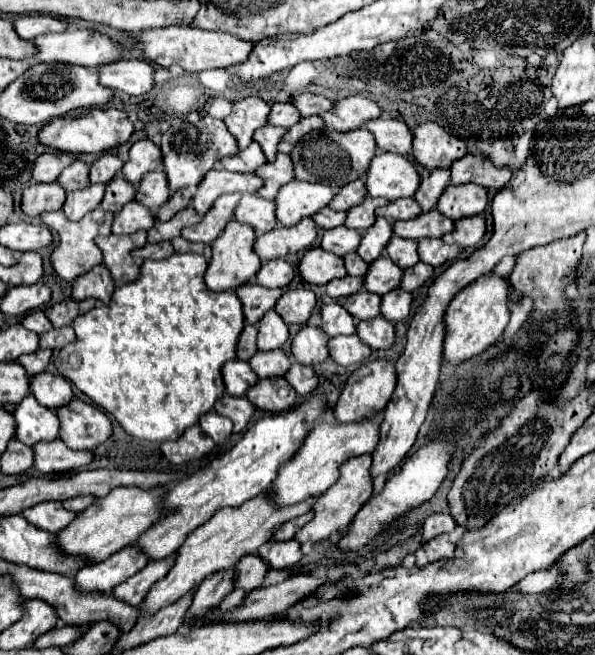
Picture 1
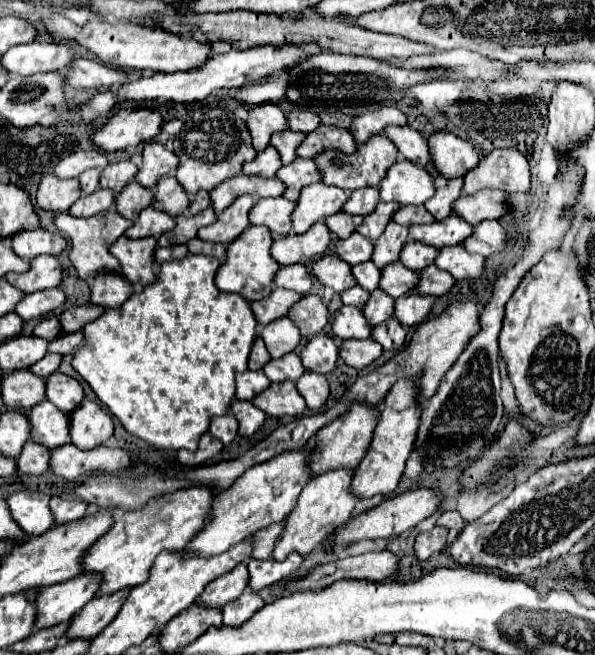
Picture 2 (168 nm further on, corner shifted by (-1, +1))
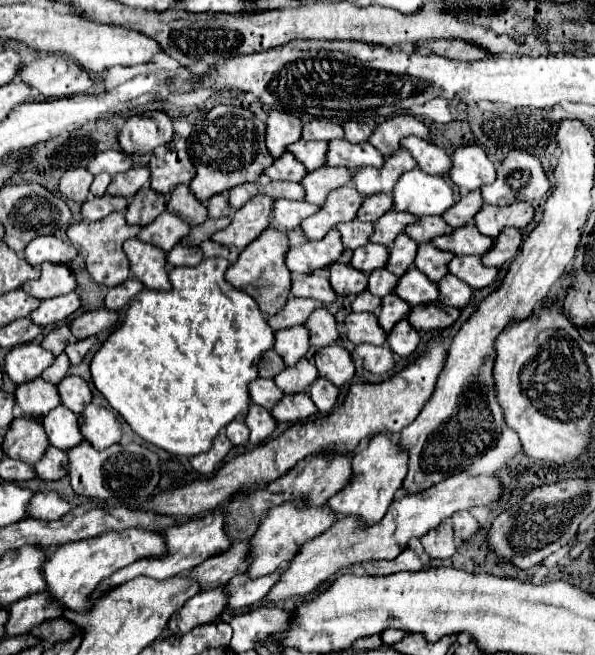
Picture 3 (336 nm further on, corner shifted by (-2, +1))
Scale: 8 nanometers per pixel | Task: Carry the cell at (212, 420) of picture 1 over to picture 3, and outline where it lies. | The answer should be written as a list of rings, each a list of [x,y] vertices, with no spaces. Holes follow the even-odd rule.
[[[233,420],[229,426],[227,426],[227,438],[239,446],[239,444],[245,444],[249,440],[249,428],[243,420]]]

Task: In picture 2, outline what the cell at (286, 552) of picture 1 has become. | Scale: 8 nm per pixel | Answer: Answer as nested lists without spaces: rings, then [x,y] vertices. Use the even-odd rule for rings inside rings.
[[[292,552],[286,560],[276,562],[276,560],[248,560],[248,570],[250,570],[250,588],[252,590],[262,590],[270,584],[282,582],[290,578],[302,564],[302,556],[298,552]]]

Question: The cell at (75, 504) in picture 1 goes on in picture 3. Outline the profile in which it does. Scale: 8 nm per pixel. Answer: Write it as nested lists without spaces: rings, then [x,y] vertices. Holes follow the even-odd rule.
[[[35,492],[31,498],[31,518],[59,520],[69,510],[71,506],[57,492]]]

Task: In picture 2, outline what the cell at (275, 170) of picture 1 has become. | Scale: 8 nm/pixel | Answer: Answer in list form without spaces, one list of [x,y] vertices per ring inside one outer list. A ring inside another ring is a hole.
[[[298,158],[298,160],[294,160],[294,164],[282,166],[278,170],[278,176],[276,178],[286,184],[284,198],[288,198],[292,202],[298,200],[300,188],[322,180],[320,174],[318,174],[318,170],[316,170],[316,164],[312,160],[306,160],[306,158]]]

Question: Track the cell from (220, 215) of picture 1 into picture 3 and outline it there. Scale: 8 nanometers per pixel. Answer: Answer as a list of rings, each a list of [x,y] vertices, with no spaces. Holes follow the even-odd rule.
[[[255,196],[233,214],[229,228],[217,232],[213,240],[223,246],[245,248],[271,226],[271,212],[273,200],[269,196]]]

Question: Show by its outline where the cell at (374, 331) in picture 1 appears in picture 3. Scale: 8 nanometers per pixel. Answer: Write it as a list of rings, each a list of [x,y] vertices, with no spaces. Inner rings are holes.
[[[401,320],[401,322],[389,332],[389,336],[387,336],[387,344],[389,344],[391,350],[393,350],[397,356],[401,356],[401,358],[411,356],[411,354],[417,350],[419,340],[421,340],[419,332],[417,332],[407,320]]]

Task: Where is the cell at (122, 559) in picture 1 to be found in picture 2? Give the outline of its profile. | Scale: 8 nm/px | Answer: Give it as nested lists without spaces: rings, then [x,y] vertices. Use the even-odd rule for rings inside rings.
[[[78,574],[74,580],[42,588],[34,602],[38,608],[36,626],[50,628],[60,622],[68,622],[90,598],[94,598],[94,588],[98,588],[98,576],[86,574]]]

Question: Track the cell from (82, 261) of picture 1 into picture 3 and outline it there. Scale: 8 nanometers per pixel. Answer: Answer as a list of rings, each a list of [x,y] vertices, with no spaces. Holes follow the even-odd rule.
[[[115,212],[115,214],[111,214],[99,222],[87,222],[85,220],[85,222],[73,224],[67,230],[67,238],[73,244],[77,244],[77,248],[85,254],[85,264],[87,264],[87,270],[93,276],[93,280],[111,288],[111,286],[123,284],[123,280],[129,278],[129,260],[123,252],[123,242],[127,238],[137,236],[139,230],[141,230],[141,226],[129,226],[125,222],[125,216],[121,212]]]

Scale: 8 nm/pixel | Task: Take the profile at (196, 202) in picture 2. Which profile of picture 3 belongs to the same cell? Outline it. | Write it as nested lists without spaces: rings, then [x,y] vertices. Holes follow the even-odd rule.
[[[219,194],[219,196],[213,196],[213,198],[207,202],[207,210],[209,210],[209,216],[211,216],[211,218],[229,216],[229,214],[231,214],[229,196],[227,196],[227,194]]]

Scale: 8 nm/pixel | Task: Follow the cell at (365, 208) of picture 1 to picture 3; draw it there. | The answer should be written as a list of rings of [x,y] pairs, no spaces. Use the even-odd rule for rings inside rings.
[[[387,212],[385,216],[381,216],[377,222],[375,222],[375,234],[371,236],[371,242],[375,244],[383,244],[383,246],[391,246],[395,236],[399,232],[403,232],[409,224],[415,224],[417,218],[411,216],[409,212]]]

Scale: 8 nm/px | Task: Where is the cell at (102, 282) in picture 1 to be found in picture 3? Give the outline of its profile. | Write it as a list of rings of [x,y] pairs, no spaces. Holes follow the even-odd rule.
[[[129,278],[123,284],[119,284],[115,288],[109,288],[107,298],[105,298],[105,308],[113,310],[113,312],[121,312],[129,304],[129,300],[135,298],[143,288],[145,286],[135,278]]]

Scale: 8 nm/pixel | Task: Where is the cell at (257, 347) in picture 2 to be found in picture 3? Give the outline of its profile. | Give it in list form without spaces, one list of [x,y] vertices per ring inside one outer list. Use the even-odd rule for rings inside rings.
[[[269,350],[263,356],[263,360],[259,362],[259,376],[261,378],[275,378],[283,368],[285,368],[283,358],[275,350]]]

